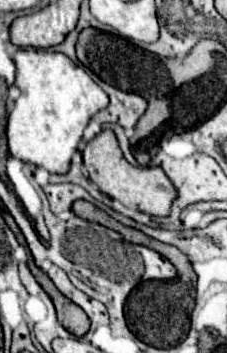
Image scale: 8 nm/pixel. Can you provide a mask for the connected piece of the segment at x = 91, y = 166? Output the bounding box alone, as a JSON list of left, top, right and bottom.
[84,129,178,217]

